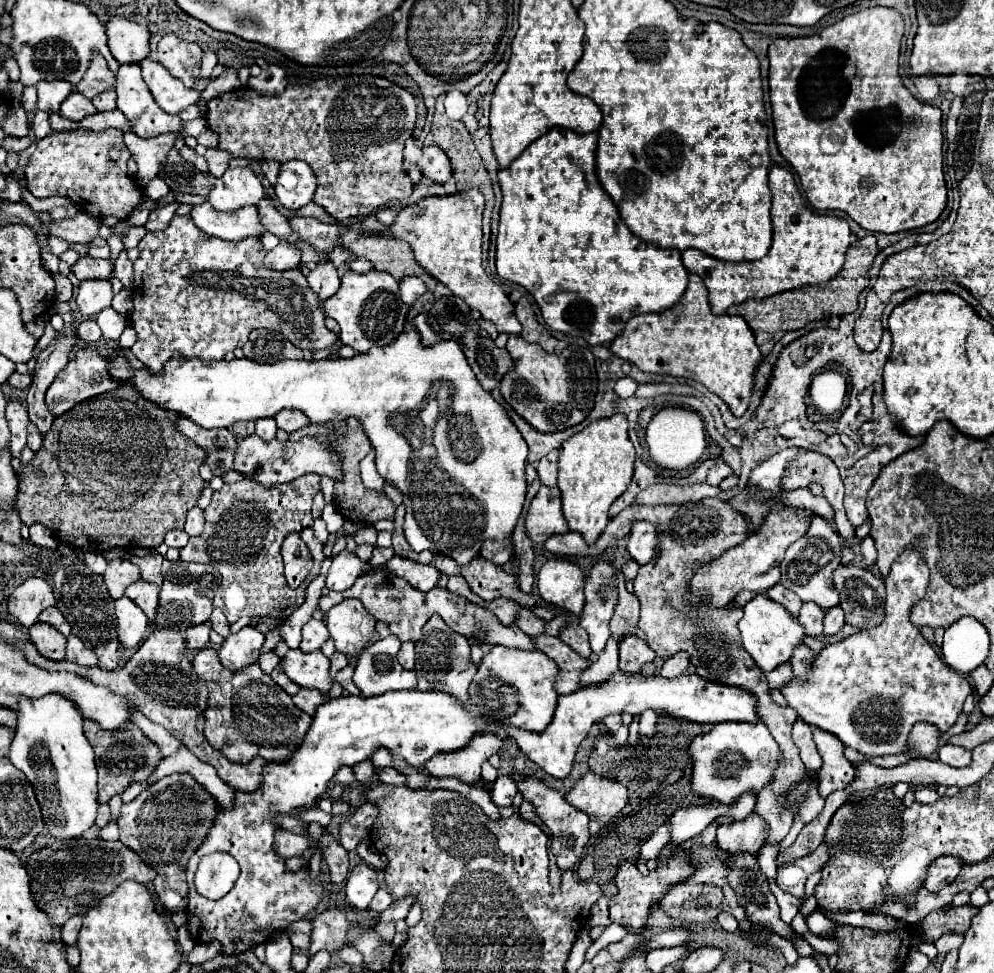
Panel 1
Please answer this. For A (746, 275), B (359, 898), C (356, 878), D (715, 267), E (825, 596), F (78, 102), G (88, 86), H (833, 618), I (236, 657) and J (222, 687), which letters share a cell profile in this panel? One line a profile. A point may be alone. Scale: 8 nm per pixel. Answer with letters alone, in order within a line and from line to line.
A D
B C
E
F
G
H
I
J

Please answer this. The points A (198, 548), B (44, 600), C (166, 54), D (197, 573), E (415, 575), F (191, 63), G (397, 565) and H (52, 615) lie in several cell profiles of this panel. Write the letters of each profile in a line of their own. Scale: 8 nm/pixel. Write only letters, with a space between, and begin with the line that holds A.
A
B
C F
D
E G
H

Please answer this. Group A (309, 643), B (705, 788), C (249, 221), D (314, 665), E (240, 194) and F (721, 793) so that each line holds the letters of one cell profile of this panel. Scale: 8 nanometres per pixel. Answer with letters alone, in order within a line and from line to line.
A
B F
C
D
E

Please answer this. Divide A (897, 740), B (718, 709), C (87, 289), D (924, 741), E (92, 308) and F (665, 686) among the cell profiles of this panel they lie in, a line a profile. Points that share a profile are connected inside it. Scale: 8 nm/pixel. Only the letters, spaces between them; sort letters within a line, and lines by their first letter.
A
B F
C E
D

